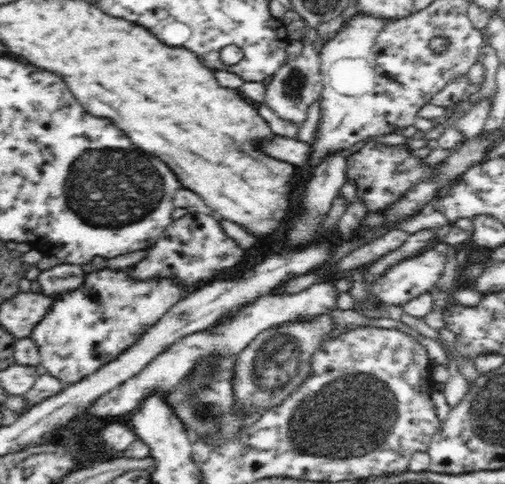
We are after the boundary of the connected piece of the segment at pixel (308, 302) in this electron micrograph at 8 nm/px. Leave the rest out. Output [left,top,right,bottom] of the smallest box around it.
[83,281,338,418]

